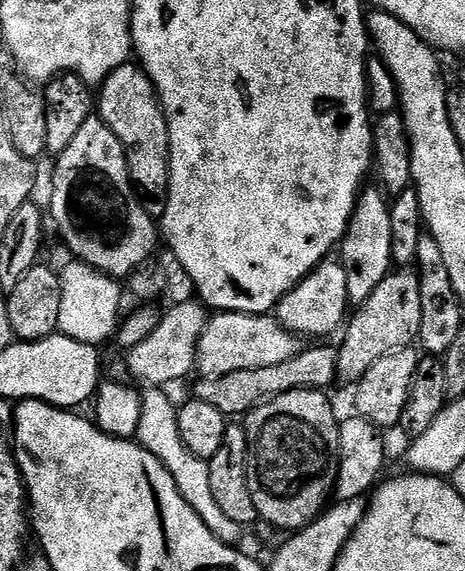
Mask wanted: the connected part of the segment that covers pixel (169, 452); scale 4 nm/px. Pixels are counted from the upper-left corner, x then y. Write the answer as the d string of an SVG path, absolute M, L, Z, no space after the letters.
M152 387L147 392L143 394L141 423L138 425L135 434L139 444L162 459L164 465L174 475L174 481L178 483L178 489L182 491L182 495L190 503L190 507L194 507L194 511L198 511L198 515L210 527L210 531L214 531L214 535L218 535L218 539L222 539L227 545L236 545L239 542L242 527L238 523L234 523L234 519L228 518L222 512L222 507L218 507L218 499L214 499L214 487L210 487L208 461L203 457L194 456L185 447L180 434L180 414L177 402L172 402L164 394L167 392L163 388Z

